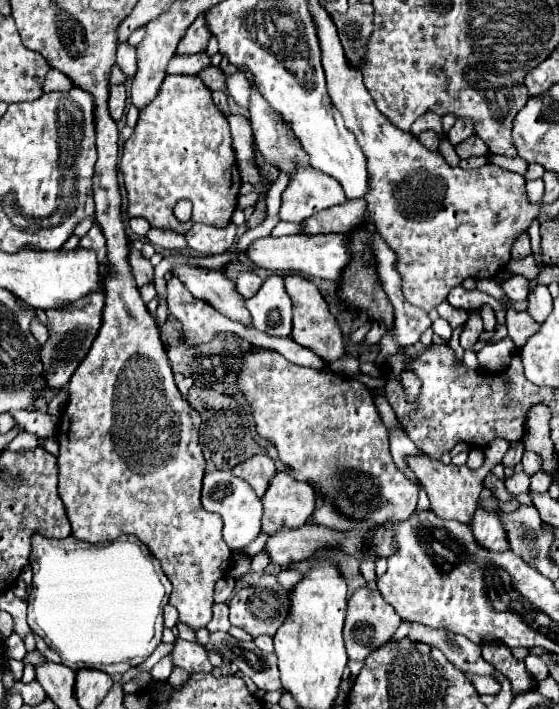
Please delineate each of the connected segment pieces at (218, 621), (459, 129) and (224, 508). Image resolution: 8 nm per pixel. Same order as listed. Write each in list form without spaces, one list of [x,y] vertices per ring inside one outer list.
[[[219,603],[214,604],[213,608],[213,616],[209,624],[207,625],[207,629],[211,632],[215,631],[225,631],[227,632],[231,623],[229,621],[229,607],[227,603]]]
[[[457,119],[455,121],[455,125],[451,127],[451,131],[447,133],[447,139],[451,141],[451,145],[457,145],[457,143],[461,143],[463,139],[467,139],[469,135],[473,135],[473,125],[471,125],[471,121],[463,121],[463,119]]]
[[[213,471],[203,479],[201,503],[207,511],[219,513],[223,519],[223,539],[231,551],[239,551],[247,547],[261,533],[261,515],[263,503],[241,477],[235,477],[231,471]]]

